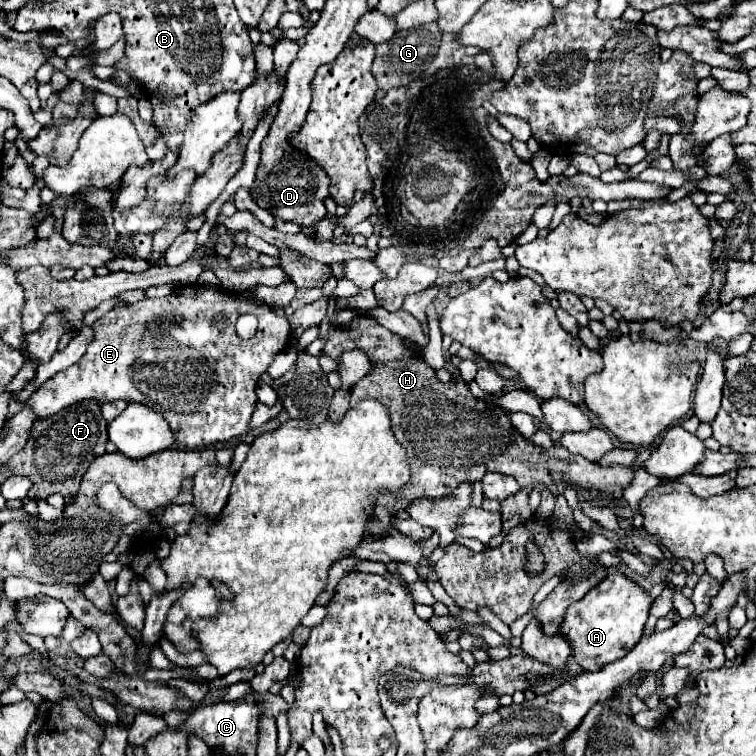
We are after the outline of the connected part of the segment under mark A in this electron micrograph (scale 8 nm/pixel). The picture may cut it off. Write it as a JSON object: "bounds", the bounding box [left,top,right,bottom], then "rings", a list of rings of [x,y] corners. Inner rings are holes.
{"bounds":[559,569,649,671],"rings":[[[611,569],[609,575],[597,583],[585,597],[573,603],[563,617],[559,635],[571,645],[571,655],[583,671],[597,671],[607,663],[613,663],[629,653],[643,637],[643,629],[649,617],[649,593],[643,591],[635,581]]]}

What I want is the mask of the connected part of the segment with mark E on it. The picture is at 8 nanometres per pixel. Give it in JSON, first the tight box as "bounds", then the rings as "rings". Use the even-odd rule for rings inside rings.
{"bounds":[29,285,291,449],"rings":[[[187,285],[187,287],[179,287],[175,291],[171,291],[169,295],[161,297],[161,299],[143,299],[143,301],[137,301],[137,303],[131,303],[131,305],[117,305],[113,307],[105,317],[97,319],[95,327],[97,333],[93,337],[93,341],[89,343],[89,349],[85,351],[85,357],[81,357],[81,361],[77,361],[77,365],[71,365],[69,369],[63,369],[61,373],[55,373],[49,381],[45,381],[45,385],[41,385],[41,389],[35,389],[33,391],[33,397],[29,397],[29,407],[33,409],[35,413],[35,419],[47,419],[51,415],[55,415],[57,411],[69,407],[69,405],[75,405],[75,403],[81,403],[81,401],[117,401],[117,399],[123,399],[123,401],[135,401],[135,403],[141,403],[157,413],[161,413],[173,433],[177,435],[177,443],[185,449],[201,449],[201,447],[209,447],[209,445],[215,445],[215,443],[227,443],[235,437],[241,437],[247,433],[247,427],[249,427],[249,421],[251,421],[251,415],[255,411],[255,405],[257,405],[257,397],[255,397],[255,387],[259,383],[259,377],[261,373],[267,371],[267,367],[273,363],[275,355],[279,351],[283,351],[283,347],[287,347],[289,343],[289,337],[291,337],[291,331],[289,331],[289,323],[285,317],[279,317],[273,313],[273,309],[261,301],[247,301],[247,299],[241,299],[239,295],[229,295],[227,291],[223,289],[213,289],[213,287],[203,287],[203,285]],[[243,313],[251,313],[259,319],[259,331],[255,337],[251,339],[243,339],[237,335],[235,331],[235,323],[237,323],[237,317],[243,315]]]}

